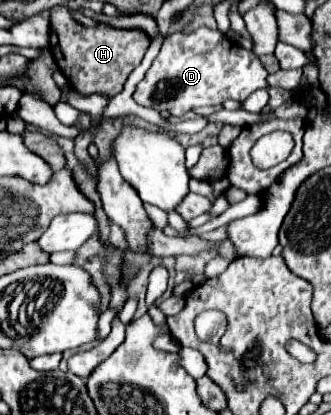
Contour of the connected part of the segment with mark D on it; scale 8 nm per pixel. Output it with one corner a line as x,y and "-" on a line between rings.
201,26
189,34
175,32
165,36
161,52
153,60
145,78
137,84
133,100
141,106
167,110
171,116
181,118
199,106
219,106
225,100
243,102
259,88
267,88
271,92
271,106
279,106
289,98
285,90
269,86
267,70
253,52
241,48
239,44
235,48
225,34

